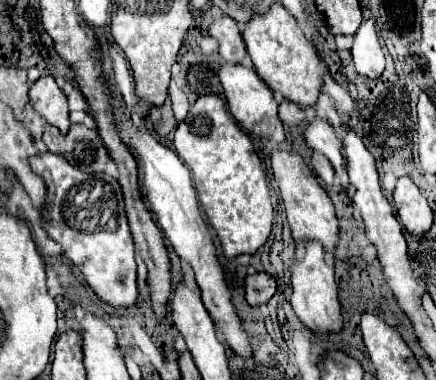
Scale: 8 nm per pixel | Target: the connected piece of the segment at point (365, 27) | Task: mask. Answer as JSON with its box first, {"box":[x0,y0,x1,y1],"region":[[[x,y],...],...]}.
{"box":[351,19,385,79],"region":[[[363,19],[359,31],[355,33],[355,41],[351,47],[355,69],[361,75],[367,75],[371,79],[377,79],[385,69],[385,55],[381,51],[379,35],[375,31],[375,25]]]}

